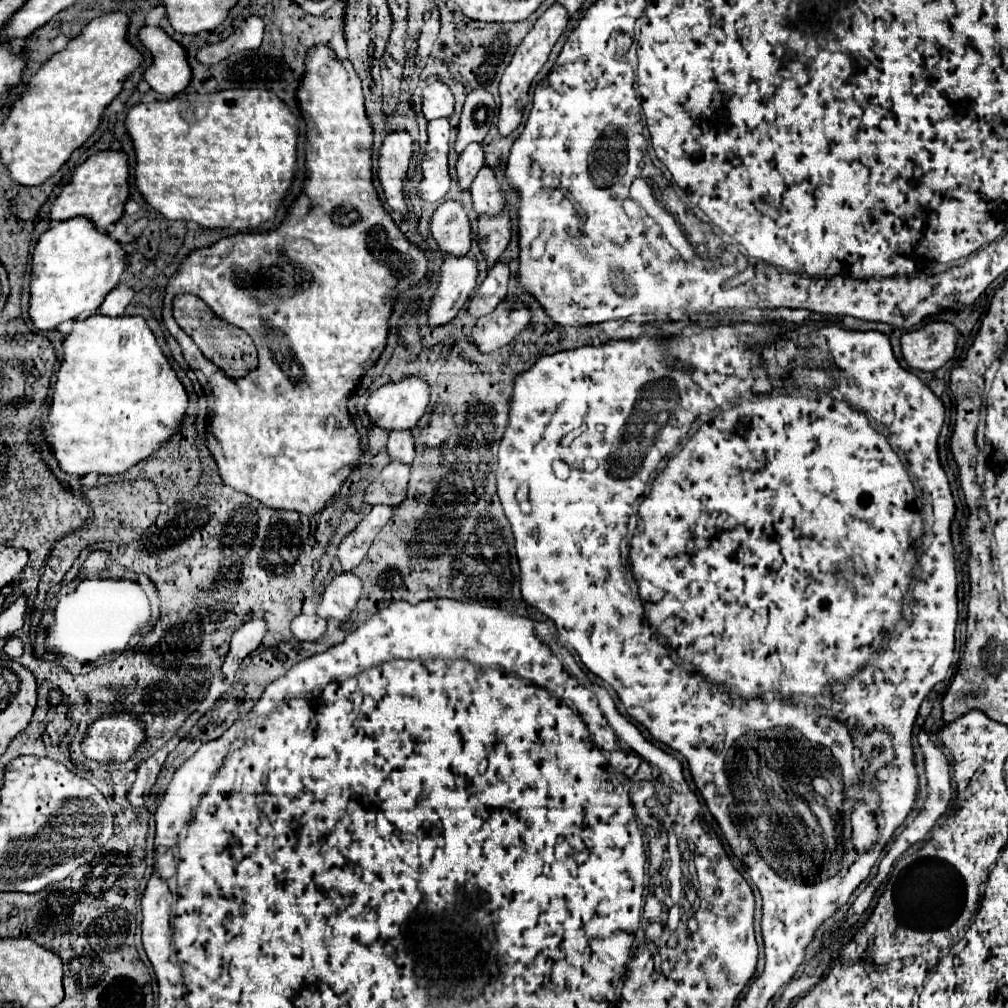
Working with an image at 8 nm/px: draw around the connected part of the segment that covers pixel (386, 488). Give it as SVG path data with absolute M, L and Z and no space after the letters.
M388 464L364 490L364 504L398 506L406 498L410 466Z

